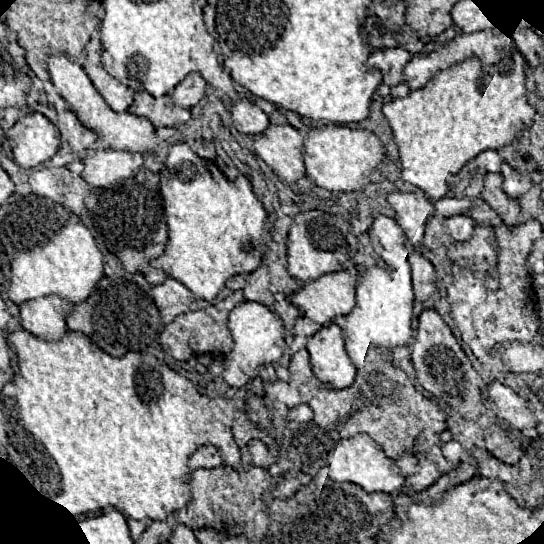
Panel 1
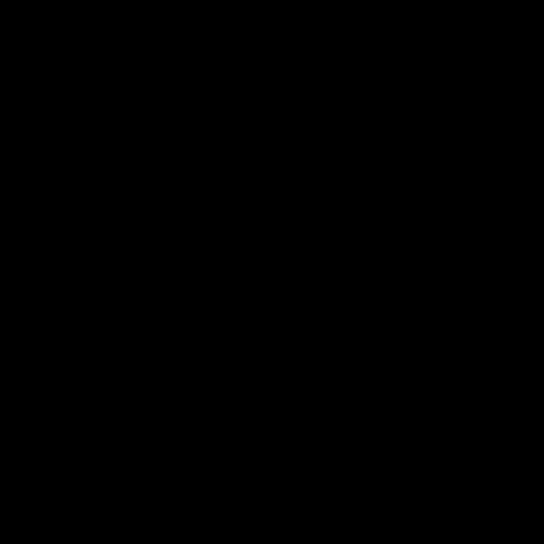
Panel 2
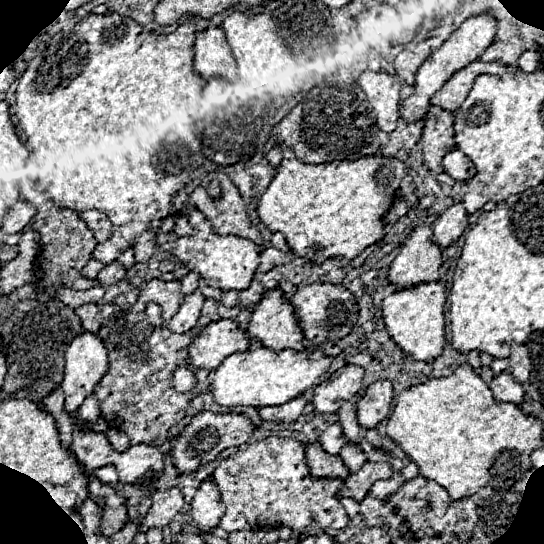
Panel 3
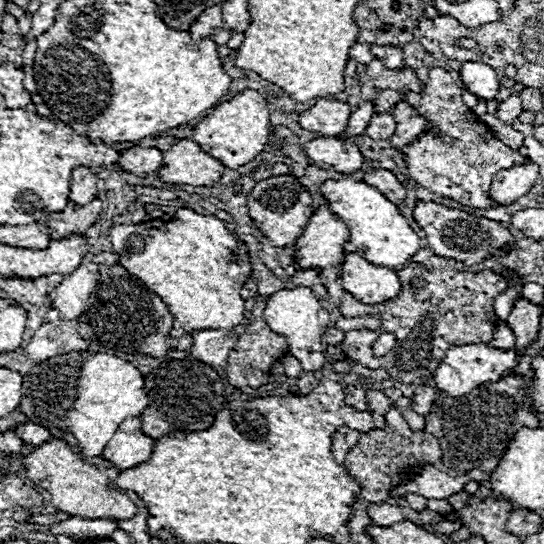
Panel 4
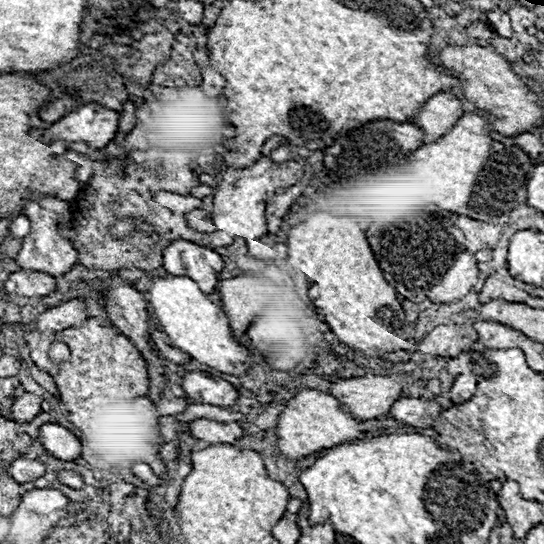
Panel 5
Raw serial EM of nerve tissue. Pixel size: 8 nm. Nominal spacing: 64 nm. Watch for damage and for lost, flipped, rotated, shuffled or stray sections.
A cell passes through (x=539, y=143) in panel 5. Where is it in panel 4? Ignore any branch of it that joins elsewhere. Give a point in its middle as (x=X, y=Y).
(x=37, y=435)

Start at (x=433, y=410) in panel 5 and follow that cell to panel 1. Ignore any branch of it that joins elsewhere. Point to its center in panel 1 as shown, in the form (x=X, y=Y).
(x=249, y=120)

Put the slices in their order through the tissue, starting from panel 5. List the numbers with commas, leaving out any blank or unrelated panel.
5, 3, 4, 1

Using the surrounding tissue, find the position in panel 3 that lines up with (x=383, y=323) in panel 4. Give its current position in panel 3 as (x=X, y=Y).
(x=172, y=329)

